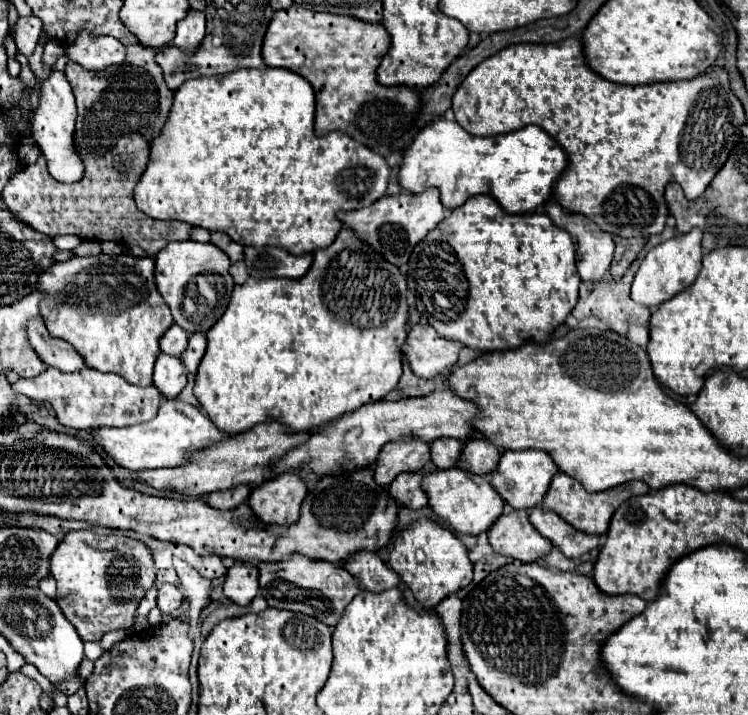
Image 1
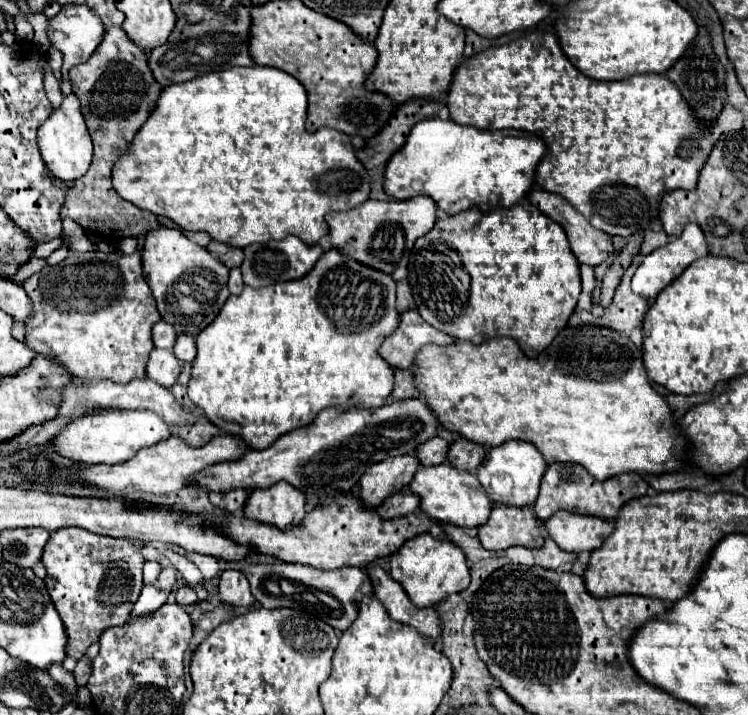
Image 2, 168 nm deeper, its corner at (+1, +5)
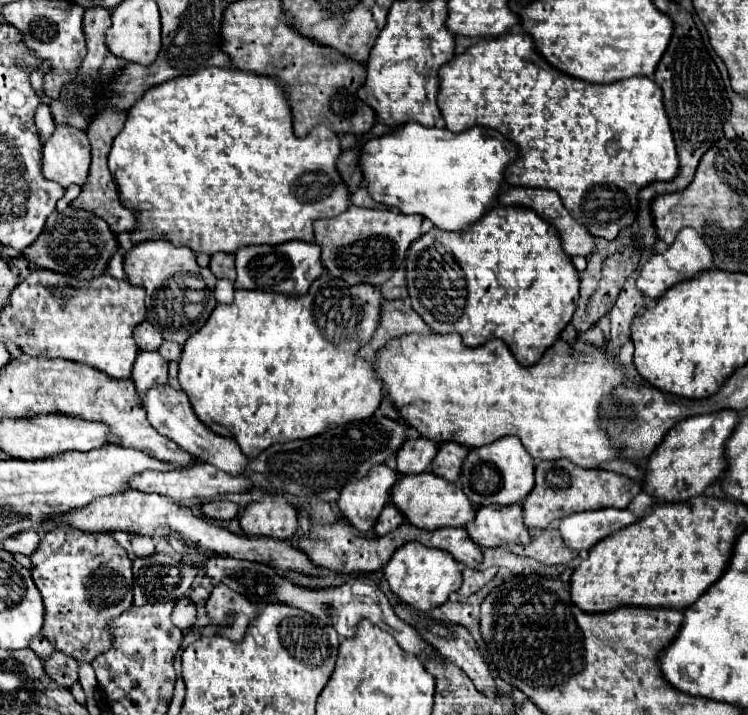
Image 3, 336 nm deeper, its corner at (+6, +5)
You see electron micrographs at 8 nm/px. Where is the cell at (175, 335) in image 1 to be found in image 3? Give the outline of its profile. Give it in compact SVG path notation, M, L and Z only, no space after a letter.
M148 320L142 322L140 326L136 326L134 338L136 338L136 344L140 350L158 350L160 344L164 342L162 334Z

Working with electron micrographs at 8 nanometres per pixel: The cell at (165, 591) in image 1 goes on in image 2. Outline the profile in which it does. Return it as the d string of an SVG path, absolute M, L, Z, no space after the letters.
M181 586L177 590L177 596L175 598L177 598L177 604L181 604L181 606L189 606L189 604L195 604L197 602L197 594L189 586Z

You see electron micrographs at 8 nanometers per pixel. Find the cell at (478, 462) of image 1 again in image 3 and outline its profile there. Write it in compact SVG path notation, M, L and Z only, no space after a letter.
M444 442L438 448L438 454L430 466L430 472L456 482L460 476L460 468L468 456L468 448L460 446L458 442Z

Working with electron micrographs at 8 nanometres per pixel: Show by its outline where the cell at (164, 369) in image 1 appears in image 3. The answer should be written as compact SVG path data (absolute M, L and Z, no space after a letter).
M140 352L134 362L132 380L138 392L168 384L168 360L164 360L158 352Z

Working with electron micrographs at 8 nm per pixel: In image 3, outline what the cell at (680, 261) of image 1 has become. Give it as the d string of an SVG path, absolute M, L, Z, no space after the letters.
M682 228L674 240L674 244L662 252L662 254L652 254L650 260L642 266L640 276L636 278L636 288L650 298L658 298L664 290L668 290L670 286L688 280L692 276L696 276L700 270L712 268L712 252L708 250L708 246L704 244L704 240L700 238L700 234L692 228Z

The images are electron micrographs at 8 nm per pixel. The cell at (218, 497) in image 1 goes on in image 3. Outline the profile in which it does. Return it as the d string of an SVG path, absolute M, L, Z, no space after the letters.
M212 500L202 506L202 514L206 518L218 518L218 520L230 520L238 514L240 506L230 500Z

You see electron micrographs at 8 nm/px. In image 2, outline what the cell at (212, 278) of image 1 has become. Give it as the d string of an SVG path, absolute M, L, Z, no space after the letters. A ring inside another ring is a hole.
M161 226L153 232L149 232L145 238L143 252L141 252L141 262L143 262L143 274L147 278L147 284L153 290L157 310L159 310L161 318L177 330L177 334L197 336L213 320L213 316L217 316L219 306L225 302L223 294L227 290L229 270L217 258L213 258L209 254L209 250L191 242L181 230ZM181 286L187 286L189 298L193 298L195 304L199 302L197 312L189 314L189 312L185 312L185 304L181 306L179 298L183 298L183 296L177 294L177 288L181 288Z

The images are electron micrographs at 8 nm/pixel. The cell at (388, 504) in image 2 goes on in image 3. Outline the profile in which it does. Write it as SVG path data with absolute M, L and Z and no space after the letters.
M388 504L388 506L384 506L384 510L382 510L382 514L380 514L380 518L378 518L376 526L374 526L374 532L376 532L378 536L384 536L384 534L388 534L390 530L394 530L396 526L404 524L404 522L406 522L404 514L402 514L394 504Z

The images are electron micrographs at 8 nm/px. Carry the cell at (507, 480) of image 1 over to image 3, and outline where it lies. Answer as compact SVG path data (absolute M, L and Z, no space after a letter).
M504 436L492 444L470 450L462 466L460 484L474 506L520 504L534 486L534 460L516 436Z

